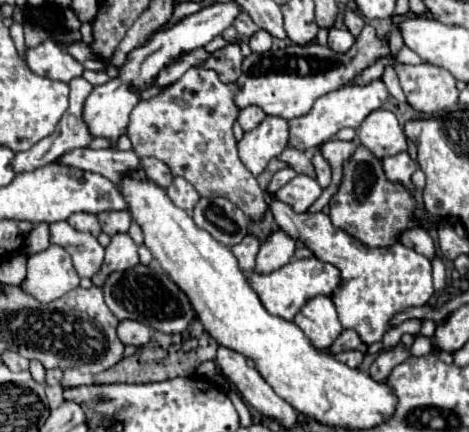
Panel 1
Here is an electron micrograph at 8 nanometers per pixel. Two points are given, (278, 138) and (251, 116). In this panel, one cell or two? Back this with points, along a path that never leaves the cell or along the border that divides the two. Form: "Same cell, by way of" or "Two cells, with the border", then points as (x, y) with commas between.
Two cells, with the border (245, 132), (251, 131), (252, 129), (258, 127), (258, 125), (260, 125), (260, 123), (262, 123), (262, 121), (264, 121), (264, 119), (267, 116)

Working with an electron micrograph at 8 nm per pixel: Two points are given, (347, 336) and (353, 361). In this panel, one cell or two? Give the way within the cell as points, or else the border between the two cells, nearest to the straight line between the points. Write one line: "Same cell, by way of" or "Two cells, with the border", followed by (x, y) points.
Two cells, with the border (334, 355), (337, 355), (338, 353), (343, 353), (344, 351), (361, 351), (367, 357)

